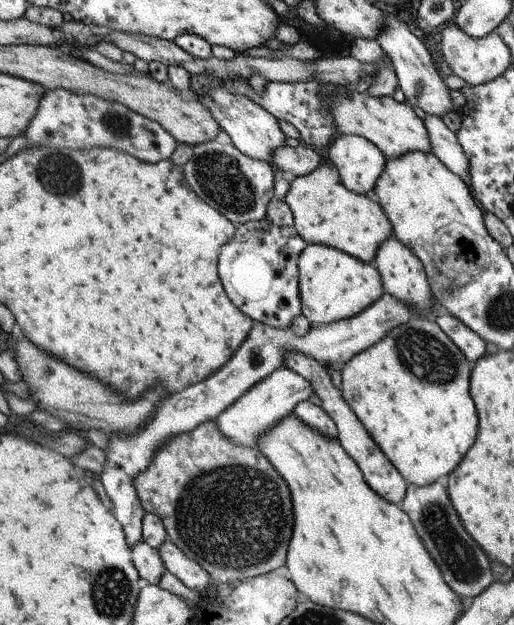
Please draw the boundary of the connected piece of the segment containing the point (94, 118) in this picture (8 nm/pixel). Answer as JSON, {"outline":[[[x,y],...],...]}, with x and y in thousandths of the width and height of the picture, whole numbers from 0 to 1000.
{"outline":[[[121,142],[91,144],[82,152],[66,189],[58,190],[43,214],[53,221],[51,234],[89,232],[144,240],[206,235],[249,245],[282,261],[329,254],[346,230],[305,195],[272,186],[235,166]]]}

